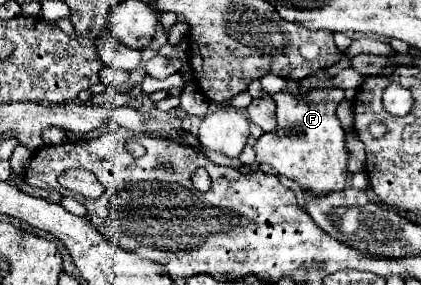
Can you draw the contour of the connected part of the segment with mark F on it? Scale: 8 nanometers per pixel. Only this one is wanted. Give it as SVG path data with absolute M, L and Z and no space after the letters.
M315 89L309 95L295 97L279 91L273 95L273 99L277 103L277 129L263 133L253 145L257 163L297 181L313 195L345 189L349 181L349 151L345 131L335 113L337 105L343 101L343 93L339 89Z

